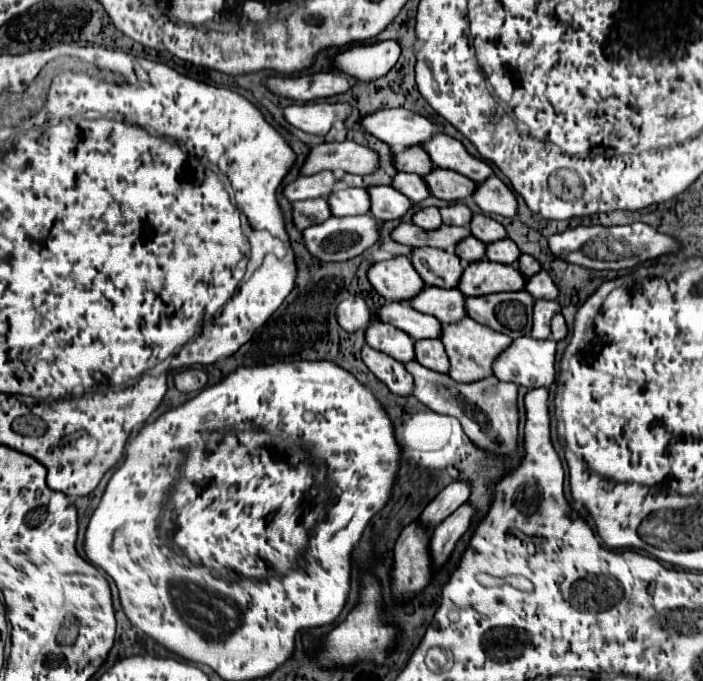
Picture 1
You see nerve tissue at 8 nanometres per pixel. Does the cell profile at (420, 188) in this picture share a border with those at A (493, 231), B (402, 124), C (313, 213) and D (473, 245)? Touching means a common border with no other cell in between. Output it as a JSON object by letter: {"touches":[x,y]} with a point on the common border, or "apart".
{"A":"apart","B":"apart","C":"apart","D":"apart"}

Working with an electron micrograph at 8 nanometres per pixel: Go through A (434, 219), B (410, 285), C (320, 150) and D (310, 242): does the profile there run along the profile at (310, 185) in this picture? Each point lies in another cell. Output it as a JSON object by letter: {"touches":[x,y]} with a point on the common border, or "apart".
{"A":"apart","B":"apart","C":{"touches":[319,172]},"D":"apart"}

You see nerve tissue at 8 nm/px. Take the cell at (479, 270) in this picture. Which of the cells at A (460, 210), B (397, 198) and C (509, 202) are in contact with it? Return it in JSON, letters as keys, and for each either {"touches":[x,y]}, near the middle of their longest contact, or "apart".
{"A":"apart","B":"apart","C":"apart"}

